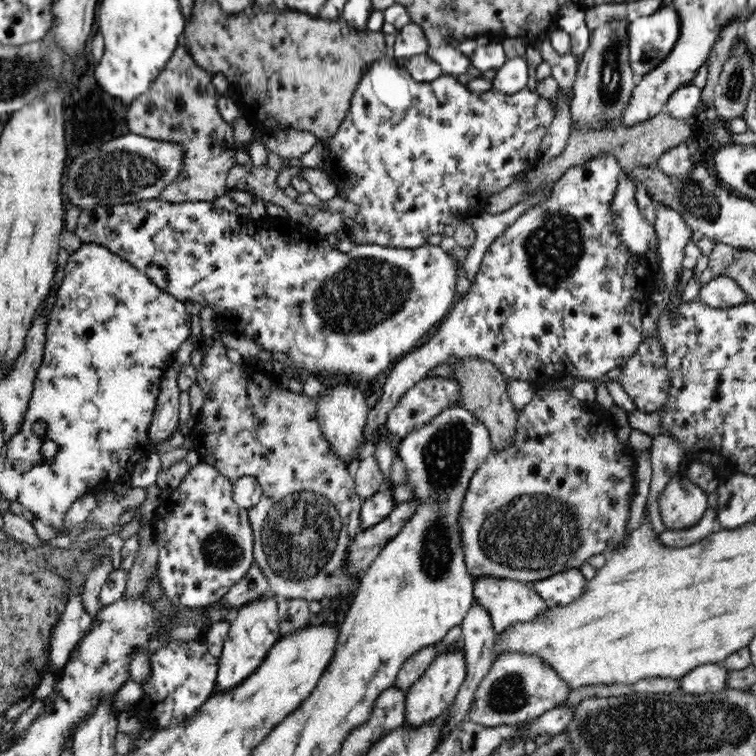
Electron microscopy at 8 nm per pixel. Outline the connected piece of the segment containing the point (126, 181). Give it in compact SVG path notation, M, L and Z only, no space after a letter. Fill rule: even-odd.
M132 132L110 140L95 150L75 157L62 176L65 204L73 203L80 210L95 206L117 205L159 198L162 190L180 174L184 166L184 147L178 143L154 140Z

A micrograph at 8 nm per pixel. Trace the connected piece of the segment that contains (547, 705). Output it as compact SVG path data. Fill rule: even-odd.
M506 652L495 657L490 672L482 679L467 719L480 726L492 727L533 721L546 711L559 706L570 691L558 673L542 663L535 654Z

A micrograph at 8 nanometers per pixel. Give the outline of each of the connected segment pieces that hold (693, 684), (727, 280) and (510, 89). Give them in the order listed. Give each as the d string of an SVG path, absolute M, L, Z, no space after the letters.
M723 664L699 665L680 678L680 690L690 694L706 694L728 689L728 671Z
M716 276L707 284L702 285L697 300L717 309L738 306L748 301L740 285L729 276Z
M522 57L507 59L491 80L491 90L502 94L512 94L526 87L527 80L526 60Z

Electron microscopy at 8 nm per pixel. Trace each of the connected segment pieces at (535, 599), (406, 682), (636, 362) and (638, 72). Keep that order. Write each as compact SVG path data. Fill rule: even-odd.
M492 576L474 580L473 595L477 603L490 613L494 630L497 633L501 633L512 623L533 621L537 616L543 615L550 607L530 583Z
M436 644L426 646L422 650L418 650L418 652L412 654L401 667L393 686L406 693L408 688L414 682L418 682L422 674L430 667L436 654L438 654Z
M658 336L643 337L636 352L631 354L628 362L622 367L622 374L618 381L636 405L636 409L643 413L653 413L667 404L668 389L671 388L670 375L666 369L666 351Z
M670 6L630 22L630 66L637 78L654 70L670 54L679 37L679 16Z

